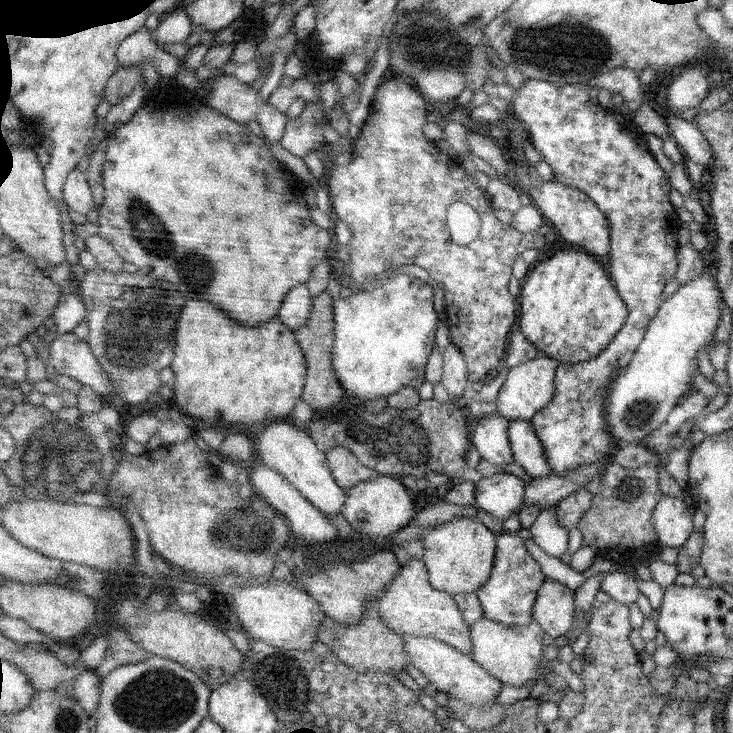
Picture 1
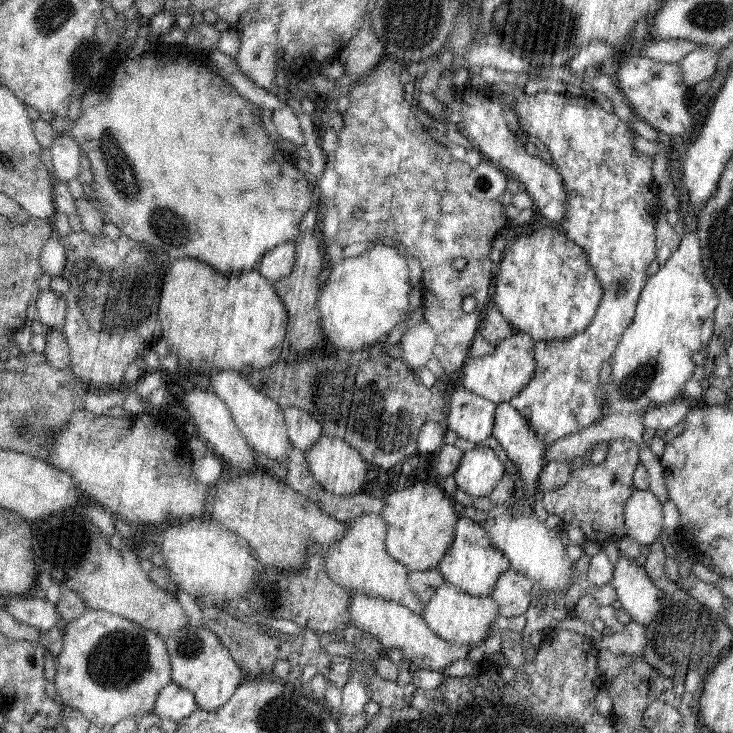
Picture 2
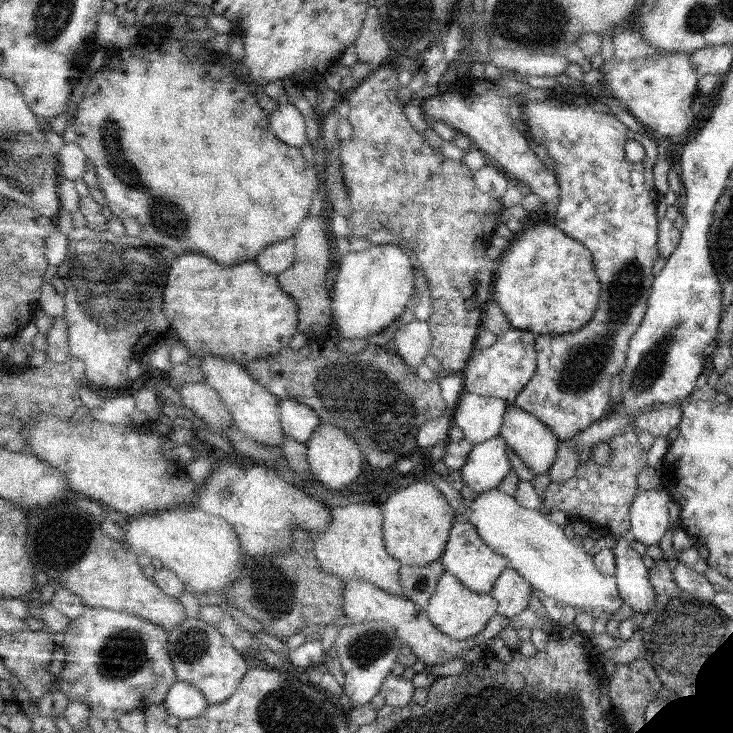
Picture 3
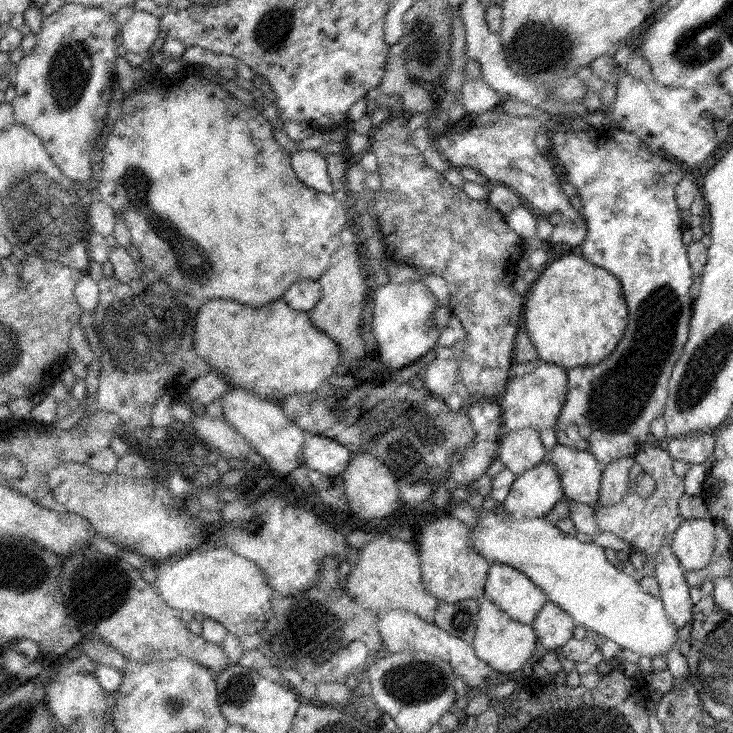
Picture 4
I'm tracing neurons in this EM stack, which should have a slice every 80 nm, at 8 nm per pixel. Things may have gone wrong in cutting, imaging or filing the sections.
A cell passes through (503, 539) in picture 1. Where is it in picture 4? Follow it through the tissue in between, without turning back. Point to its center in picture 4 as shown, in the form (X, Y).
(506, 587)

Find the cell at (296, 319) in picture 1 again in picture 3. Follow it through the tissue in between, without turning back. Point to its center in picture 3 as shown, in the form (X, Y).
(276, 259)

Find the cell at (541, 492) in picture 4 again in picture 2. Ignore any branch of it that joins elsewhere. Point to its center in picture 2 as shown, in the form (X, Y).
(480, 470)

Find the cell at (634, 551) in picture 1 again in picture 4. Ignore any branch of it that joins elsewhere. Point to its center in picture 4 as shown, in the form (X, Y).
(649, 523)

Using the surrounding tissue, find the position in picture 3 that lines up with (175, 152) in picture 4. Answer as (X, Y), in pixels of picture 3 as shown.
(154, 101)

